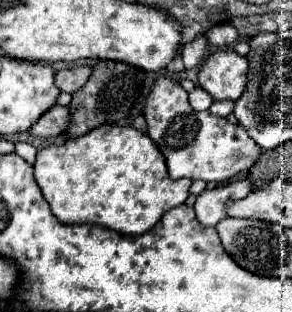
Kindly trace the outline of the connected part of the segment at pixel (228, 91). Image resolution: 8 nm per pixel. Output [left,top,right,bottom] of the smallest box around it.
[198,50,248,100]

